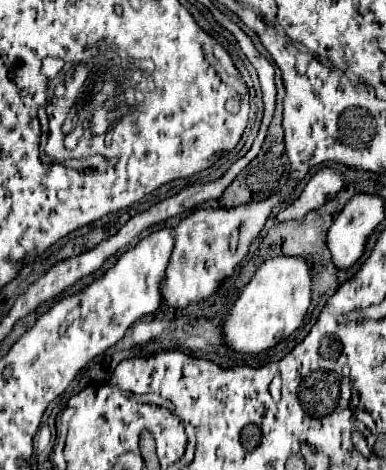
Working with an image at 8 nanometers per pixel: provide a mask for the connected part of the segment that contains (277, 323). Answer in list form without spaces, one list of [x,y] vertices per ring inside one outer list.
[[[302,257],[266,259],[222,321],[228,347],[242,353],[262,353],[300,327],[310,307],[310,271]]]

